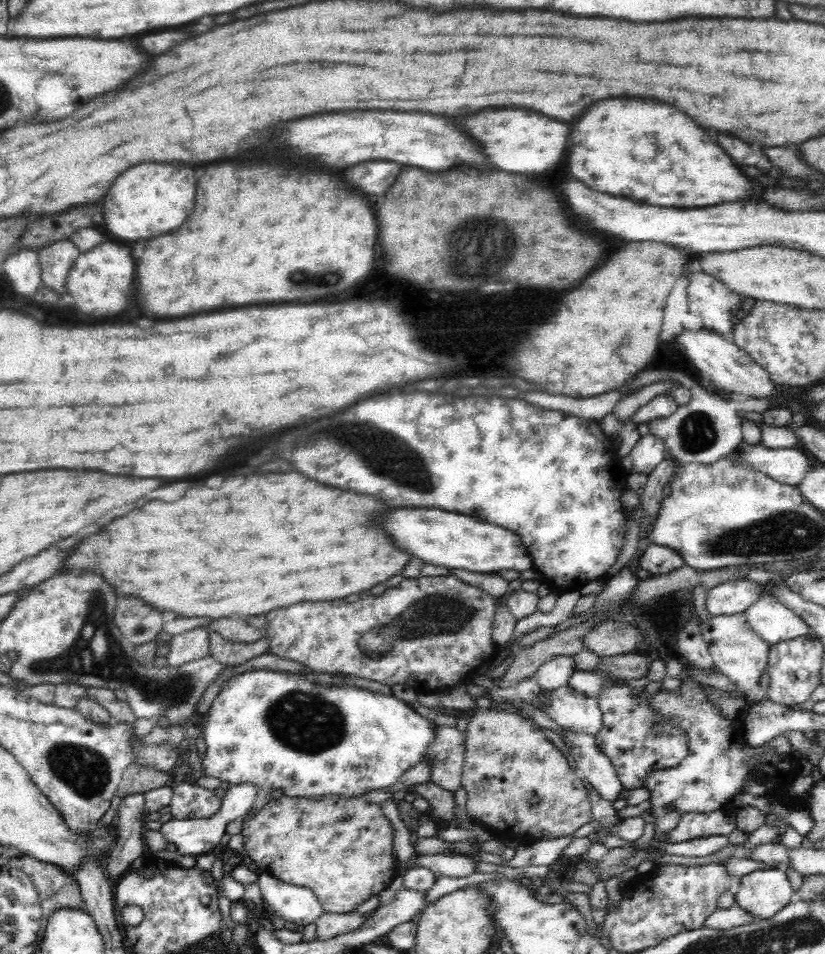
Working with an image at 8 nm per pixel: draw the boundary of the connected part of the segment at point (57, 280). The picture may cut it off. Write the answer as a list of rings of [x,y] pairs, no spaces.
[[[70,240],[52,242],[37,250],[43,286],[52,288],[58,294],[66,294],[66,274],[79,254],[78,248]]]

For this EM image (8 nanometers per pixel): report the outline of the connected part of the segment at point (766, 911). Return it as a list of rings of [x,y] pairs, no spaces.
[[[781,868],[756,870],[742,876],[735,895],[736,905],[754,917],[754,920],[766,920],[776,916],[794,900],[795,892]]]

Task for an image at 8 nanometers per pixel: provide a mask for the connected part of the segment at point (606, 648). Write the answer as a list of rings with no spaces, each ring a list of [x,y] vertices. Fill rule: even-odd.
[[[624,620],[602,621],[596,625],[583,642],[583,646],[599,657],[632,653],[643,640],[641,631]]]

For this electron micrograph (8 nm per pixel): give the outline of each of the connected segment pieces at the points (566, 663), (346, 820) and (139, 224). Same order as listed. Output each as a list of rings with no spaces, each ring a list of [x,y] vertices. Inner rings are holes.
[[[557,656],[540,666],[533,677],[543,691],[551,691],[566,685],[576,670],[573,657]]]
[[[328,795],[317,801],[308,799],[294,799],[292,797],[279,797],[271,799],[263,808],[259,810],[252,818],[246,819],[244,822],[237,824],[242,830],[244,837],[244,849],[250,855],[250,859],[254,861],[256,867],[261,873],[267,873],[292,886],[302,886],[309,888],[314,892],[316,899],[322,906],[323,913],[334,914],[352,914],[356,913],[356,909],[367,902],[369,899],[376,897],[380,890],[386,888],[391,880],[397,875],[397,870],[394,867],[394,854],[392,851],[393,829],[390,821],[384,816],[381,806],[370,804],[364,797],[356,797],[346,799],[346,797],[338,797],[336,795]]]
[[[182,162],[174,164],[140,164],[130,170],[126,170],[108,194],[104,194],[101,202],[103,217],[102,228],[114,238],[120,238],[124,242],[136,242],[136,240],[148,240],[152,236],[170,234],[178,230],[186,218],[190,216],[190,210],[194,210],[194,196],[196,194],[196,178],[194,170],[188,168]]]

